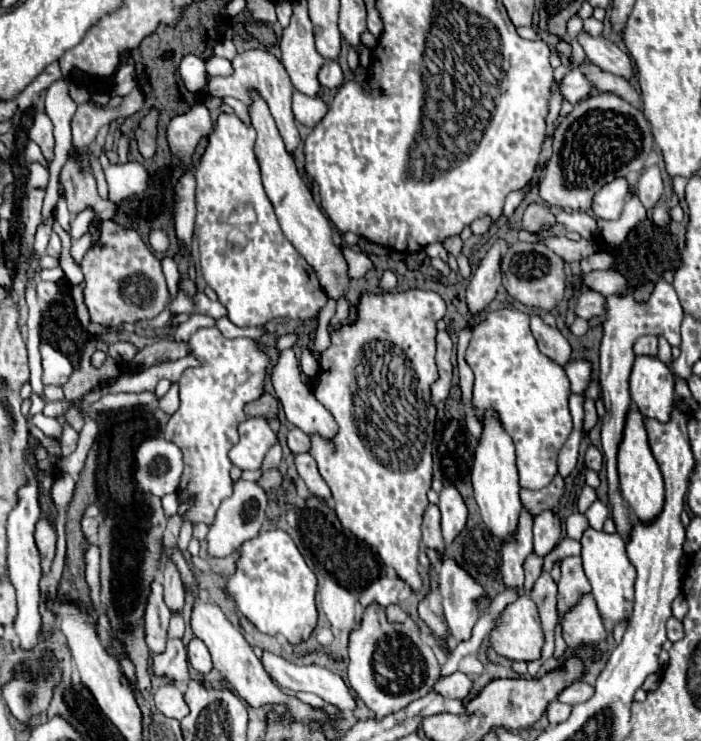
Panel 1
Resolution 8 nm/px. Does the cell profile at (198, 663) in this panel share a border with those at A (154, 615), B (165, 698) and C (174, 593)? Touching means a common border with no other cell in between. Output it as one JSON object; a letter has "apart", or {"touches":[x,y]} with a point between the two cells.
{"A":"apart","B":"apart","C":"apart"}

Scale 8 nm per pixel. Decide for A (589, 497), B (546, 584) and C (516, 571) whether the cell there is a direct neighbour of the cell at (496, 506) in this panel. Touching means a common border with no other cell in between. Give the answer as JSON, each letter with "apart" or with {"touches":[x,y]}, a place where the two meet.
{"A":"apart","B":"apart","C":{"touches":[516,526]}}

